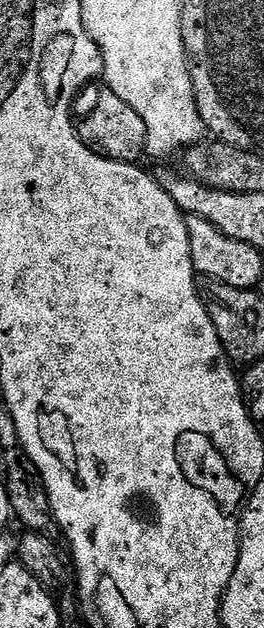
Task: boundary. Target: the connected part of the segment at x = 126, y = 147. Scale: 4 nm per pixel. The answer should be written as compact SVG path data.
M104 82L89 84L82 92L80 89L71 105L71 115L77 135L89 148L126 162L140 161L141 151L146 151L143 118L139 118L139 114Z

